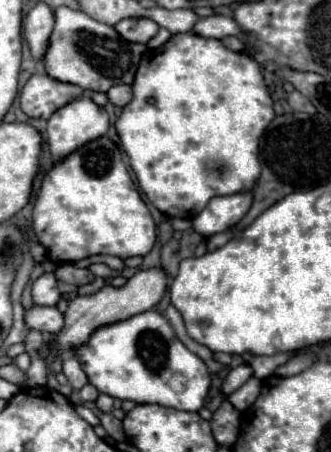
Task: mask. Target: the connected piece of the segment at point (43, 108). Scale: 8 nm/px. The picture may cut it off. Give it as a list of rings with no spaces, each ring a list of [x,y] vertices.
[[[45,72],[35,74],[21,90],[21,108],[31,118],[49,118],[59,108],[83,96],[83,88],[75,84],[63,84],[49,78]]]

